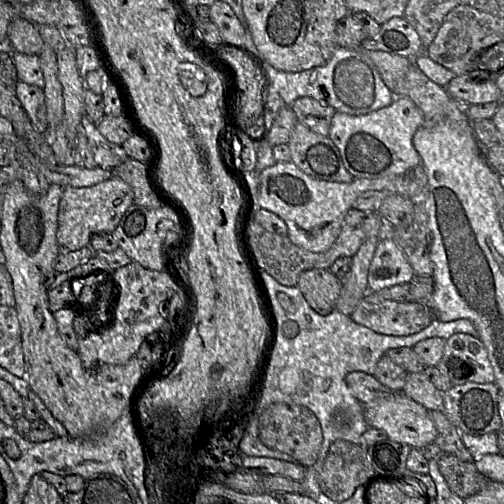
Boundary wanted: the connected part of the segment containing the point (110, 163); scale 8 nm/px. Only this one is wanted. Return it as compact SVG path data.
M86 114L82 116L81 124L98 167L112 171L129 158L121 145L108 141L99 133Z

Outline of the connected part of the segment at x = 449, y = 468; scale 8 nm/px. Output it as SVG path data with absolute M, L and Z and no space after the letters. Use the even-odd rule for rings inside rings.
M440 452L437 463L450 490L463 499L479 492L490 480L477 470L474 462L462 461L447 452Z

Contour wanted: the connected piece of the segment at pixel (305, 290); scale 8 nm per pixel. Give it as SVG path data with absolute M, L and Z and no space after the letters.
M314 268L301 272L296 286L313 310L320 315L327 315L336 309L343 280L329 269Z

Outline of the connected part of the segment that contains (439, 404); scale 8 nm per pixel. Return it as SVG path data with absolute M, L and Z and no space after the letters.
M423 371L408 373L402 393L427 410L438 410L444 413L444 392L437 389Z

